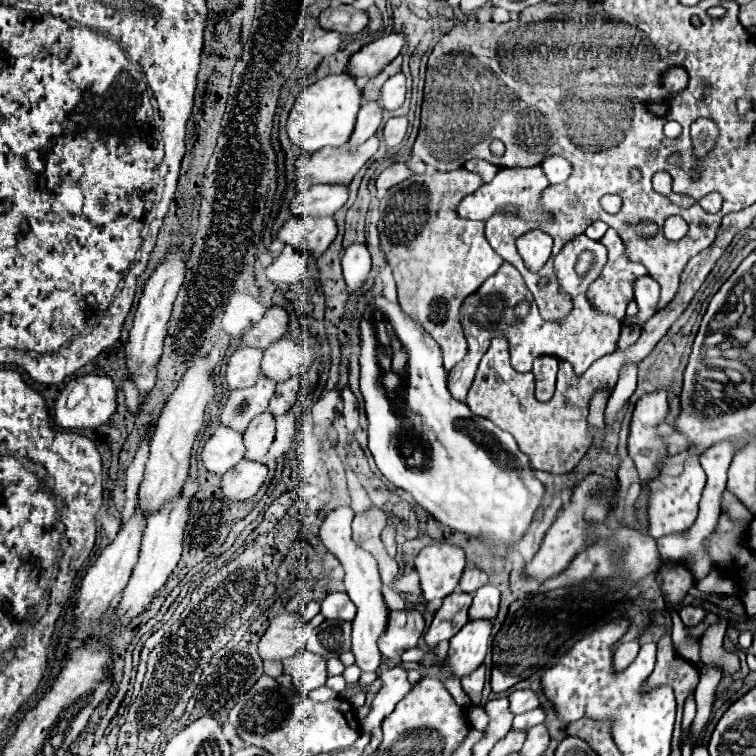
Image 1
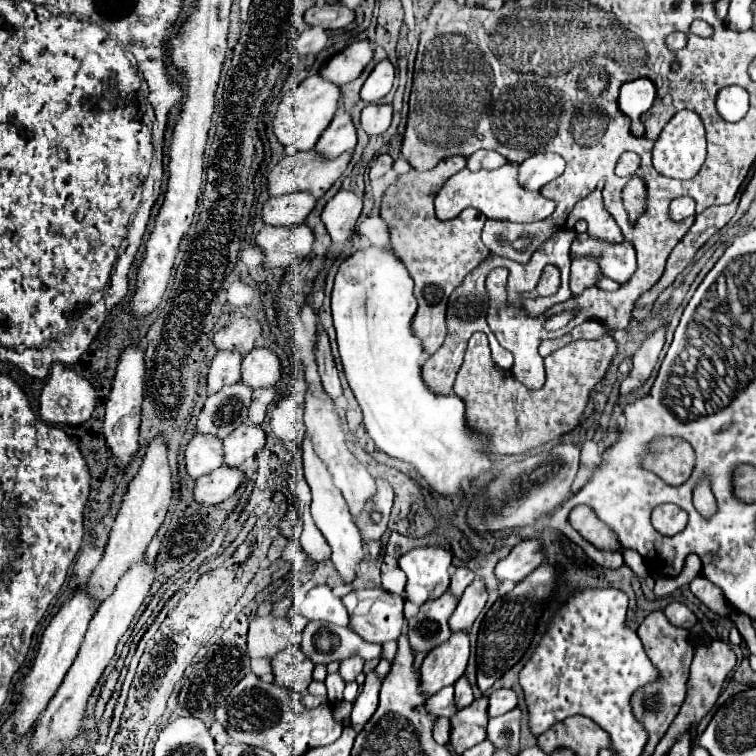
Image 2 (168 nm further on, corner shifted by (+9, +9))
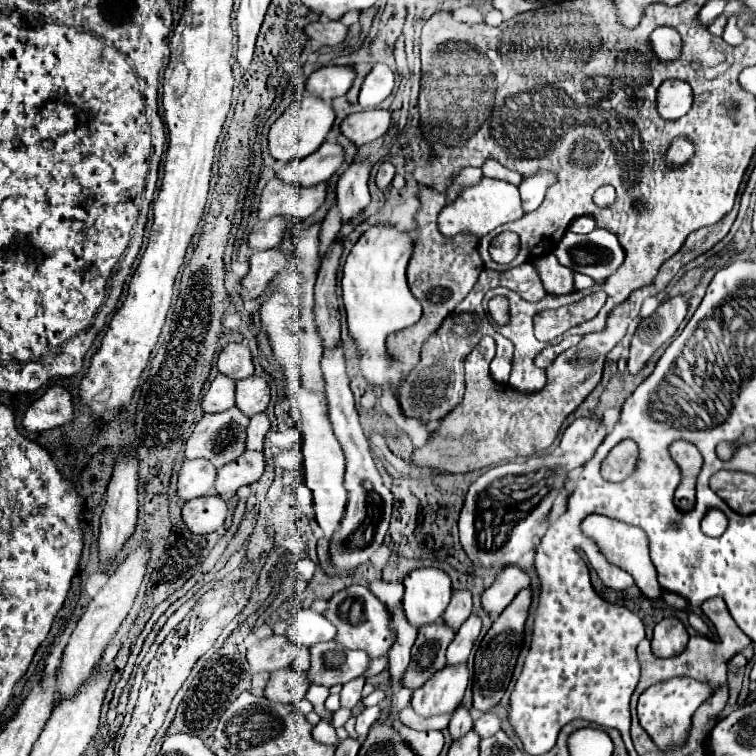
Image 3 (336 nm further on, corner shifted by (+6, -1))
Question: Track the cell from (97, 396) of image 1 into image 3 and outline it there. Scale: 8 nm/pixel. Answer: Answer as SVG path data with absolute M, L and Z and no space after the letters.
M52 386L28 406L22 418L22 426L30 434L44 432L70 422L72 416L74 416L72 396L68 394L68 390L60 386Z

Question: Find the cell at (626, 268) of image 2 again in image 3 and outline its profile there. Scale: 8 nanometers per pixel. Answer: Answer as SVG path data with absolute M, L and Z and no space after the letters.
M596 228L590 234L566 232L558 242L554 256L562 266L582 272L596 282L604 282L604 278L622 264L624 250L612 232Z

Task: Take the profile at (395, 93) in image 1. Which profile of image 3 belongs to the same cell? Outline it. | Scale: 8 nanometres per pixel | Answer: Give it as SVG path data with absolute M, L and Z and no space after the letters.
M374 64L370 74L362 82L358 104L364 110L376 108L382 100L390 96L392 88L394 88L394 72L386 64Z

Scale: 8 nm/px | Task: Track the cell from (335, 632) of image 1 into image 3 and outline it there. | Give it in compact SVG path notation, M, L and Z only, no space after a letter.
M320 642L310 648L308 678L312 684L332 688L350 678L358 678L368 668L370 658L362 650L344 650L338 642Z

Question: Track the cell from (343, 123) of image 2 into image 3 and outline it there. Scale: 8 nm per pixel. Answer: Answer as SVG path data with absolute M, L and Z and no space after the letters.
M324 142L310 158L288 162L276 170L276 178L292 186L314 186L326 182L342 164L344 150L336 142Z

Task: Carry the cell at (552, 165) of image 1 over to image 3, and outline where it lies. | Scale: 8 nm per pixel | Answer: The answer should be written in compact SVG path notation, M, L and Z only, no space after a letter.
M540 172L540 174L534 174L534 176L522 180L520 196L522 196L524 212L534 212L542 204L542 198L544 198L548 186L554 184L552 180L554 180L554 174L550 174L550 172Z

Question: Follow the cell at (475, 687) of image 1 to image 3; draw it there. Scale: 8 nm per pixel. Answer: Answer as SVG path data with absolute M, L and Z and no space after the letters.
M460 706L460 708L452 714L452 720L450 720L450 724L448 724L448 730L450 730L452 740L458 740L458 738L462 738L466 732L470 732L470 730L472 730L472 724L474 724L474 720L470 718L470 712L468 712L464 706Z

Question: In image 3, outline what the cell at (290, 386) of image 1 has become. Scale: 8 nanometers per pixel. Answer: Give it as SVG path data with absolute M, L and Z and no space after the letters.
M256 414L254 418L250 418L248 424L248 438L246 438L246 450L256 450L262 452L262 444L264 444L264 434L268 432L270 422L266 414Z

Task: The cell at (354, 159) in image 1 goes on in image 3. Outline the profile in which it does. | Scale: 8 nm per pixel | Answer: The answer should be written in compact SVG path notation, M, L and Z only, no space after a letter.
M272 178L260 196L258 204L258 220L268 220L274 216L286 216L286 218L308 218L314 214L326 196L326 184L310 186L310 188L298 188L298 186L286 186L284 182L278 182Z

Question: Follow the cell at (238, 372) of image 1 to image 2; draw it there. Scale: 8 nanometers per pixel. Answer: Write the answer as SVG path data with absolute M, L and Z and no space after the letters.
M219 350L209 368L207 390L219 392L219 388L239 382L241 380L241 362L243 362L243 354Z

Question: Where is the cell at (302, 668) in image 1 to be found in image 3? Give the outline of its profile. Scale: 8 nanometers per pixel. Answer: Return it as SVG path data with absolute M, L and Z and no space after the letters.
M286 668L272 672L264 696L270 698L270 702L278 704L298 704L306 696L308 686L310 682L306 674L298 674L292 668Z

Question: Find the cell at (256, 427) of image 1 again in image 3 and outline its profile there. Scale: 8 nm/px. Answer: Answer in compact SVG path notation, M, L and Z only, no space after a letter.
M244 452L234 464L226 464L218 470L214 482L214 494L228 496L236 492L240 486L254 484L264 472L264 456L262 452Z

